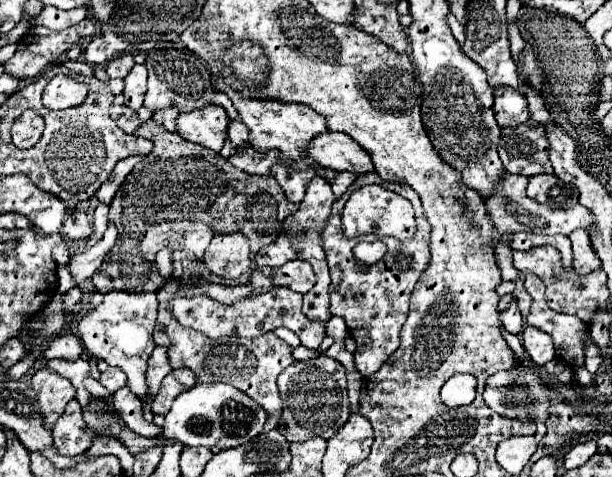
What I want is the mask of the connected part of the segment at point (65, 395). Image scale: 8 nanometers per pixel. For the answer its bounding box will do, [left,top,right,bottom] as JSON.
[30,367,76,427]

